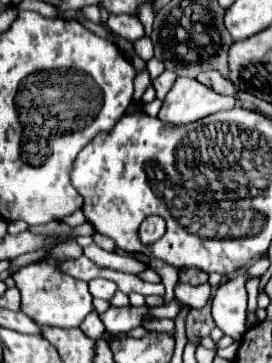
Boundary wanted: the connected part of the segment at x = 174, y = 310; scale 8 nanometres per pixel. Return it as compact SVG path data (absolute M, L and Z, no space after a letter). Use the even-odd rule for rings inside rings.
M174 299L174 301L170 301L168 305L149 308L148 311L150 311L154 317L170 317L170 319L176 319L176 315L178 315L178 311L180 311L180 301Z

